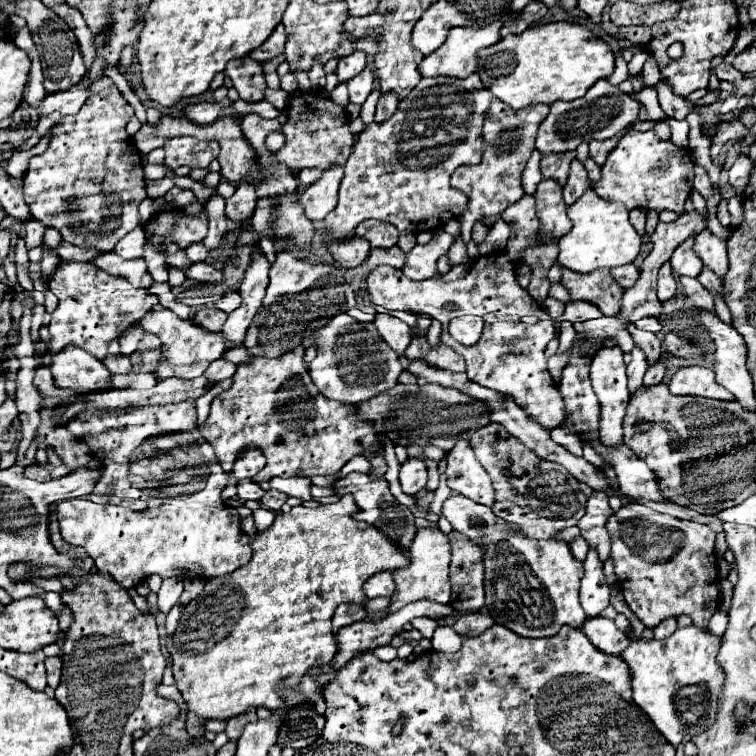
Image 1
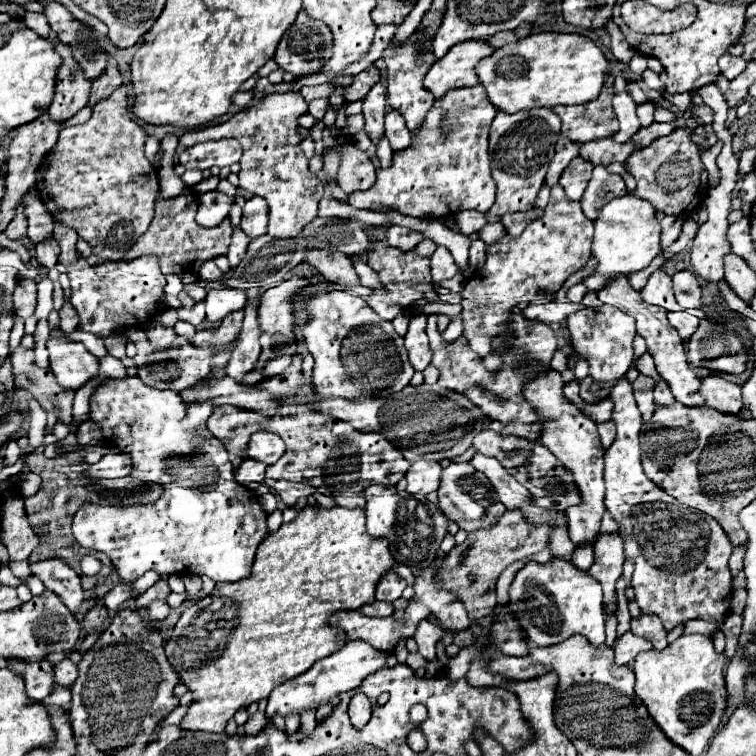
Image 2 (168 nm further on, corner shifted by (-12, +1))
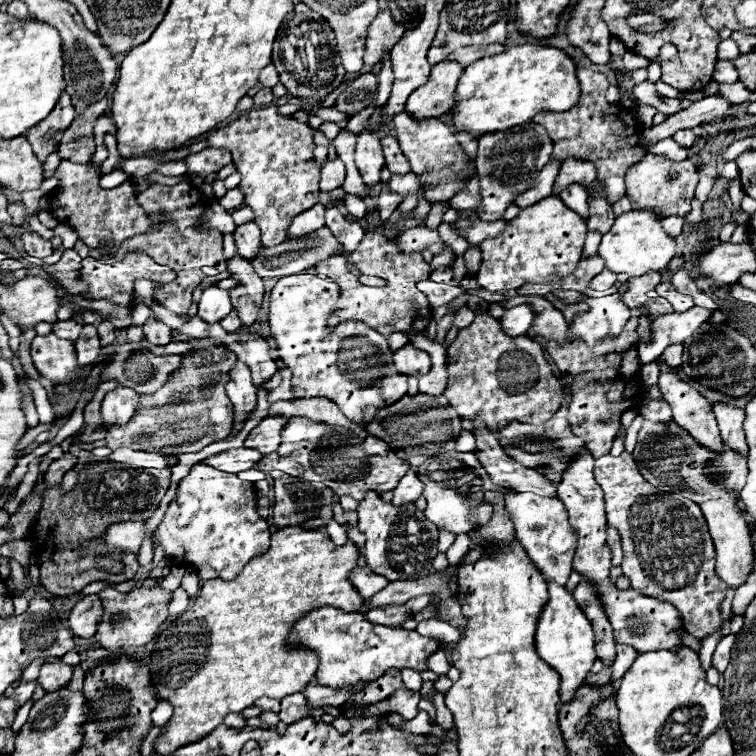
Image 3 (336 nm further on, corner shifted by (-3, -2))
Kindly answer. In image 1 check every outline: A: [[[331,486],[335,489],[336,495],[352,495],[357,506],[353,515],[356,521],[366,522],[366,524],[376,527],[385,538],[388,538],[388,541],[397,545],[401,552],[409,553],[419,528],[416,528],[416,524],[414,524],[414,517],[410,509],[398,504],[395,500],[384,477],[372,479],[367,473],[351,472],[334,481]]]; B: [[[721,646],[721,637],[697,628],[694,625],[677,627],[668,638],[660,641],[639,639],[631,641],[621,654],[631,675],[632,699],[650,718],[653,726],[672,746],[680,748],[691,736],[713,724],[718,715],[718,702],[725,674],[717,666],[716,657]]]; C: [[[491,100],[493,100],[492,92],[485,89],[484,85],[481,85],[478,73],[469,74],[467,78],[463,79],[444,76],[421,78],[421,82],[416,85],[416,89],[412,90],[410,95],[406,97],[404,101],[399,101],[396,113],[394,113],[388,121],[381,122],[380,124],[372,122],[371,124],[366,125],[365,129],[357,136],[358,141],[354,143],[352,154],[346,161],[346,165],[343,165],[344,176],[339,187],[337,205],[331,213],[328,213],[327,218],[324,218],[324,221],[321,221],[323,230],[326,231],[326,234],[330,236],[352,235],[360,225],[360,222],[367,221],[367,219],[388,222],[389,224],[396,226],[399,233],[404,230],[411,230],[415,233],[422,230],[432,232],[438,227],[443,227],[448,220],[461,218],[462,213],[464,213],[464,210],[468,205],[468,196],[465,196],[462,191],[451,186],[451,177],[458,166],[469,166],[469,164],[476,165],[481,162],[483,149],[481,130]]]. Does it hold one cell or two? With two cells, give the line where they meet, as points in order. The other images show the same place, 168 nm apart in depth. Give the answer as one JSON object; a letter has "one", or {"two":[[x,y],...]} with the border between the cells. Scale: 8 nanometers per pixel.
{"A":"one","B":"one","C":"one"}

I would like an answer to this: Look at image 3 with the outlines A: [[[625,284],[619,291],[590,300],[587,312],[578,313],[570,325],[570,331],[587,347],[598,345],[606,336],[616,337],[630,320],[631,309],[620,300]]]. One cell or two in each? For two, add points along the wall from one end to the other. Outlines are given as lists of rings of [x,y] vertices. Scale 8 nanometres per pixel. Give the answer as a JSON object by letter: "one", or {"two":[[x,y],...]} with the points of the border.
{"A":"one"}

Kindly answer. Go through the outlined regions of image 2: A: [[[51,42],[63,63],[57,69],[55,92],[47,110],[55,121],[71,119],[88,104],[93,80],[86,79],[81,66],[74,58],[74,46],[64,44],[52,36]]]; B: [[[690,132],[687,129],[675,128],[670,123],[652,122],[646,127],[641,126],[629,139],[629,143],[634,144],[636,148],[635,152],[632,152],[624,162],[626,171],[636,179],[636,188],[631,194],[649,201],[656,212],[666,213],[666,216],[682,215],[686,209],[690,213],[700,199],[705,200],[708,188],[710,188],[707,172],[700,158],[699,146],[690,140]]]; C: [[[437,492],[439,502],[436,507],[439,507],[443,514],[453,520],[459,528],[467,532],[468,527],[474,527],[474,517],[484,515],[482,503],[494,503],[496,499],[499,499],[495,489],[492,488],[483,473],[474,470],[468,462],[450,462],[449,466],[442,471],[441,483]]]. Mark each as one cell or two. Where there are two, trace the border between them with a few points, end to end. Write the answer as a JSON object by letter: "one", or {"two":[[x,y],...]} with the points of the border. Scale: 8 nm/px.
{"A":"one","B":{"two":[[675,129],[668,134],[654,138],[648,144],[636,149]]},"C":"one"}

